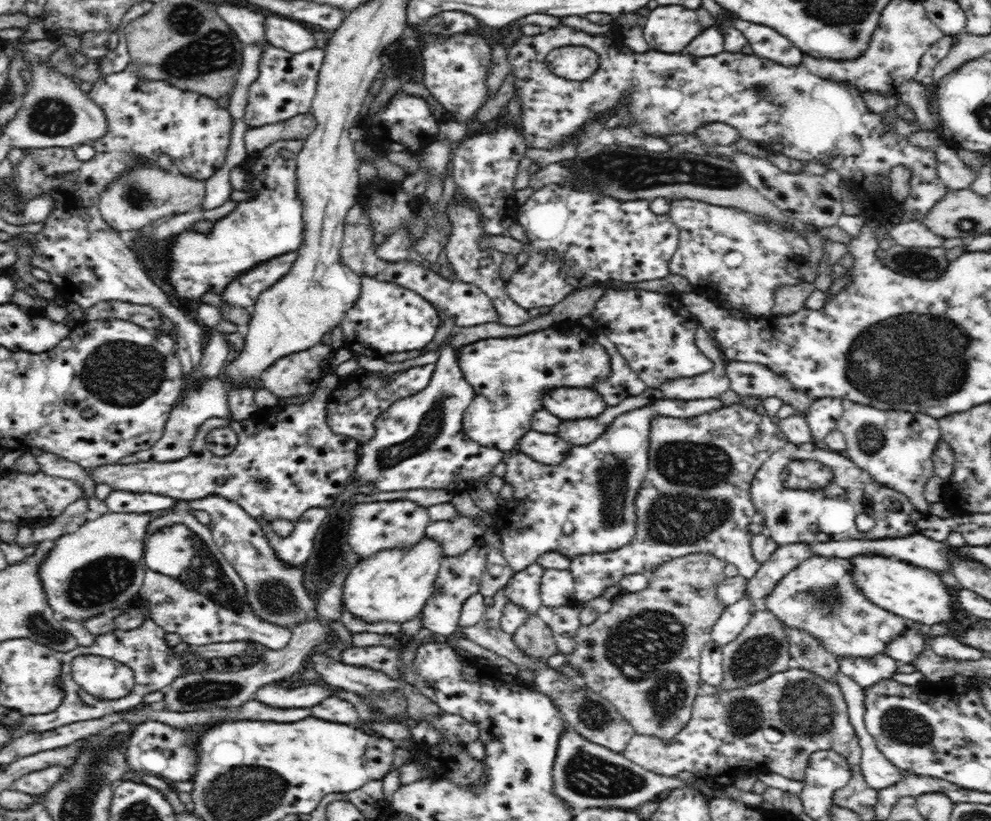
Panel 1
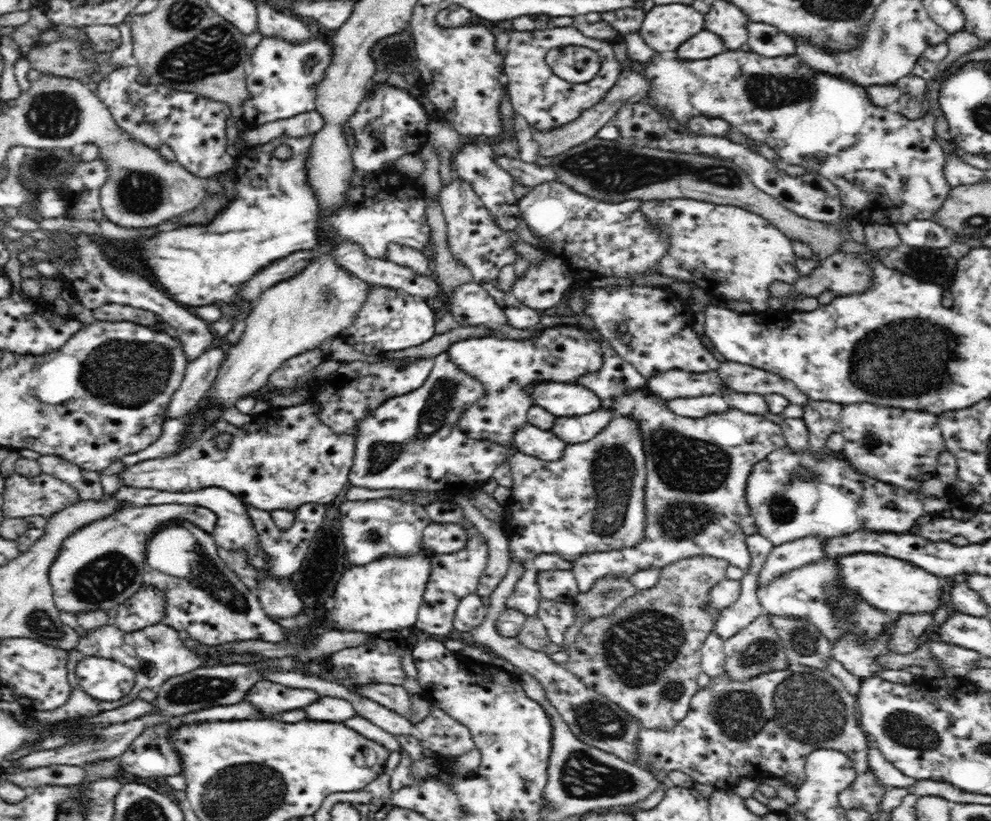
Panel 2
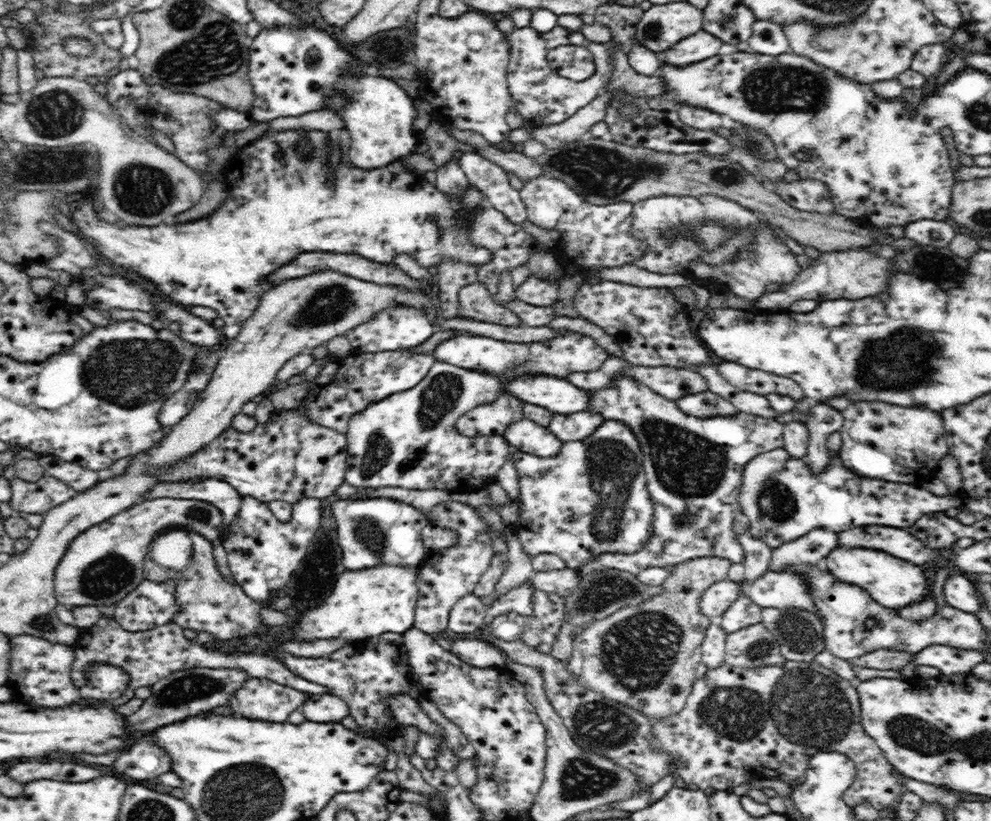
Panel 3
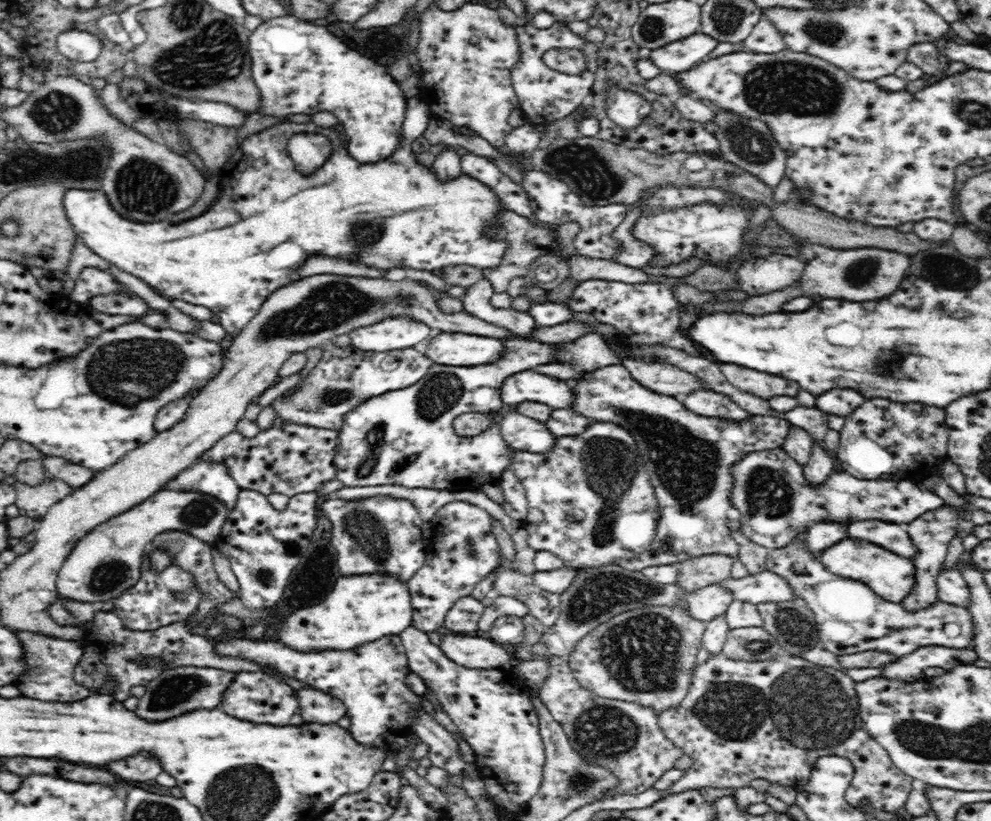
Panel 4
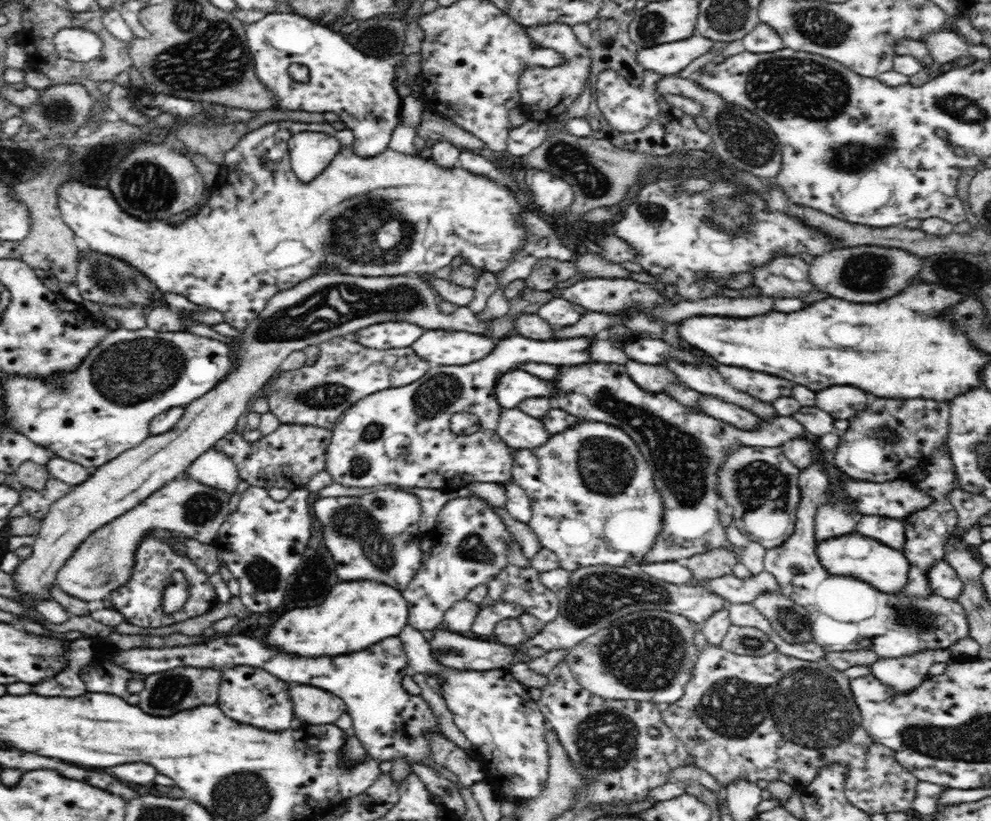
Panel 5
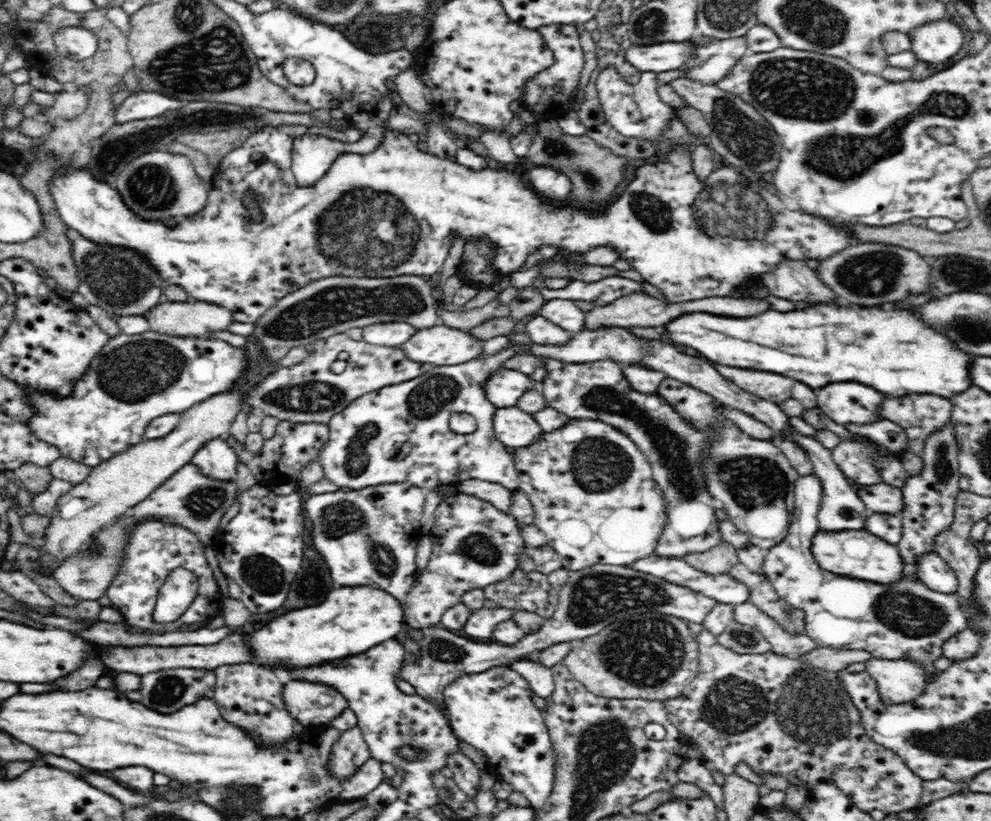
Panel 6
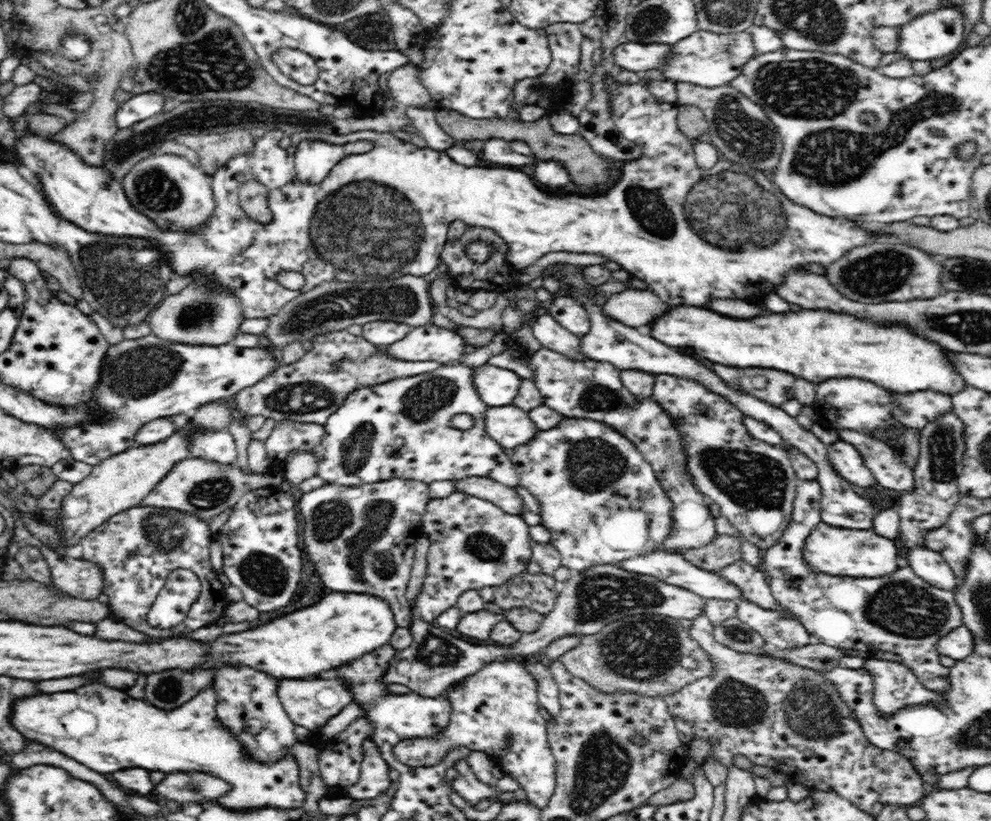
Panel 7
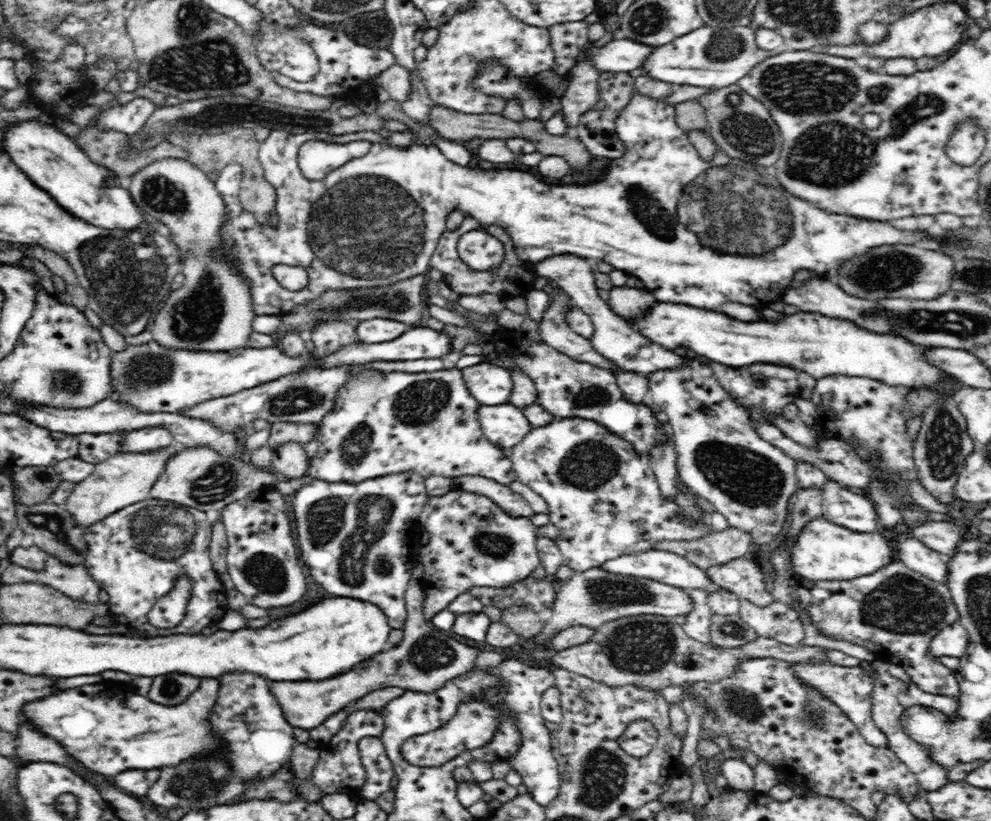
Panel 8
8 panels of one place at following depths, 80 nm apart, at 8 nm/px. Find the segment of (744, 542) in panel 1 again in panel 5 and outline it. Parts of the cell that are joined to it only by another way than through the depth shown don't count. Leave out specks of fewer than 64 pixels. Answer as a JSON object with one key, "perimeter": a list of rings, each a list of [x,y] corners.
{"perimeter":[[[583,363],[579,366],[562,367],[559,375],[552,380],[559,392],[554,400],[549,400],[551,409],[562,409],[574,415],[580,421],[604,422],[620,428],[634,440],[646,464],[653,473],[653,482],[664,503],[662,528],[653,548],[636,565],[652,563],[683,562],[692,556],[726,548],[734,550],[734,545],[727,540],[727,532],[720,522],[718,502],[722,499],[719,493],[720,470],[724,468],[728,455],[736,448],[778,448],[788,440],[804,437],[817,443],[818,439],[807,434],[800,423],[790,417],[779,416],[772,419],[756,418],[759,428],[755,430],[740,429],[734,424],[726,423],[694,411],[690,406],[682,405],[666,393],[648,392],[640,388],[630,378],[625,365],[606,363]]]}

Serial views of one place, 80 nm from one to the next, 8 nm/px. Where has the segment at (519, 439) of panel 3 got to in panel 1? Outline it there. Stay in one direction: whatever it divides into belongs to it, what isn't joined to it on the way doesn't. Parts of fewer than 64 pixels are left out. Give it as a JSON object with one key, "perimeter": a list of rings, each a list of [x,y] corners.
{"perimeter":[[[530,430],[520,440],[520,453],[528,455],[539,464],[554,467],[562,464],[573,446],[554,434]]]}

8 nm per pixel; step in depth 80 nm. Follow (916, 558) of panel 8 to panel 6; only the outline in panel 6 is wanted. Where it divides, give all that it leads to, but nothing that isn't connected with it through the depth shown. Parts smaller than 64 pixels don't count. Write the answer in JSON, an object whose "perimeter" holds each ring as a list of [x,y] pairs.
{"perimeter":[[[937,554],[922,555],[917,561],[917,576],[930,590],[956,594],[959,585],[957,574],[942,557]]]}

